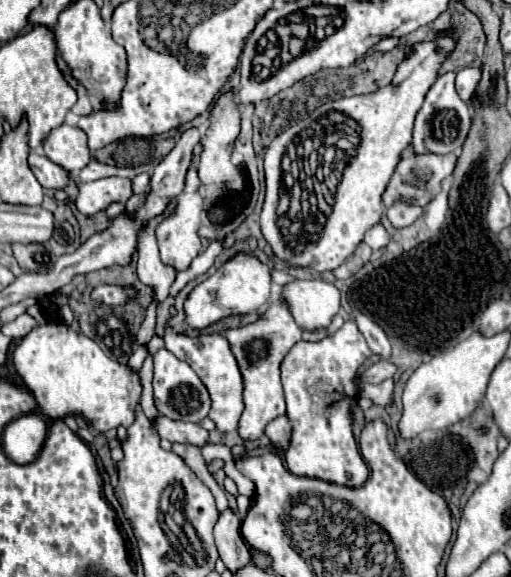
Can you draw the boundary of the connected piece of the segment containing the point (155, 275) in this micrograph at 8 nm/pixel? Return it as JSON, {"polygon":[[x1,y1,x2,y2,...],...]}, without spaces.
{"polygon":[[172,200,172,202,168,202,166,210,158,218,144,222,140,228,138,246,136,246,138,248,138,276,144,284,152,286,158,292,160,302,164,302,168,298,168,288,176,278,176,270,172,270,160,262,158,244,156,244,156,228,174,210,176,210,176,202]]}

